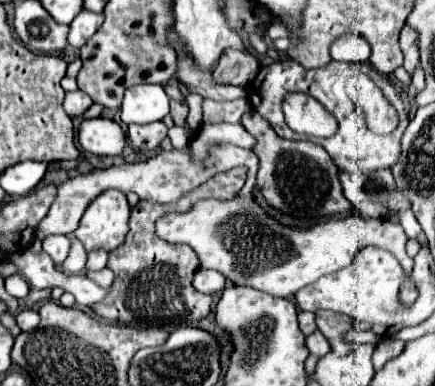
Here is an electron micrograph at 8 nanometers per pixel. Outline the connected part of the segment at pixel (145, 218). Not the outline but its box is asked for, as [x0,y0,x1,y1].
[95,200,211,324]

